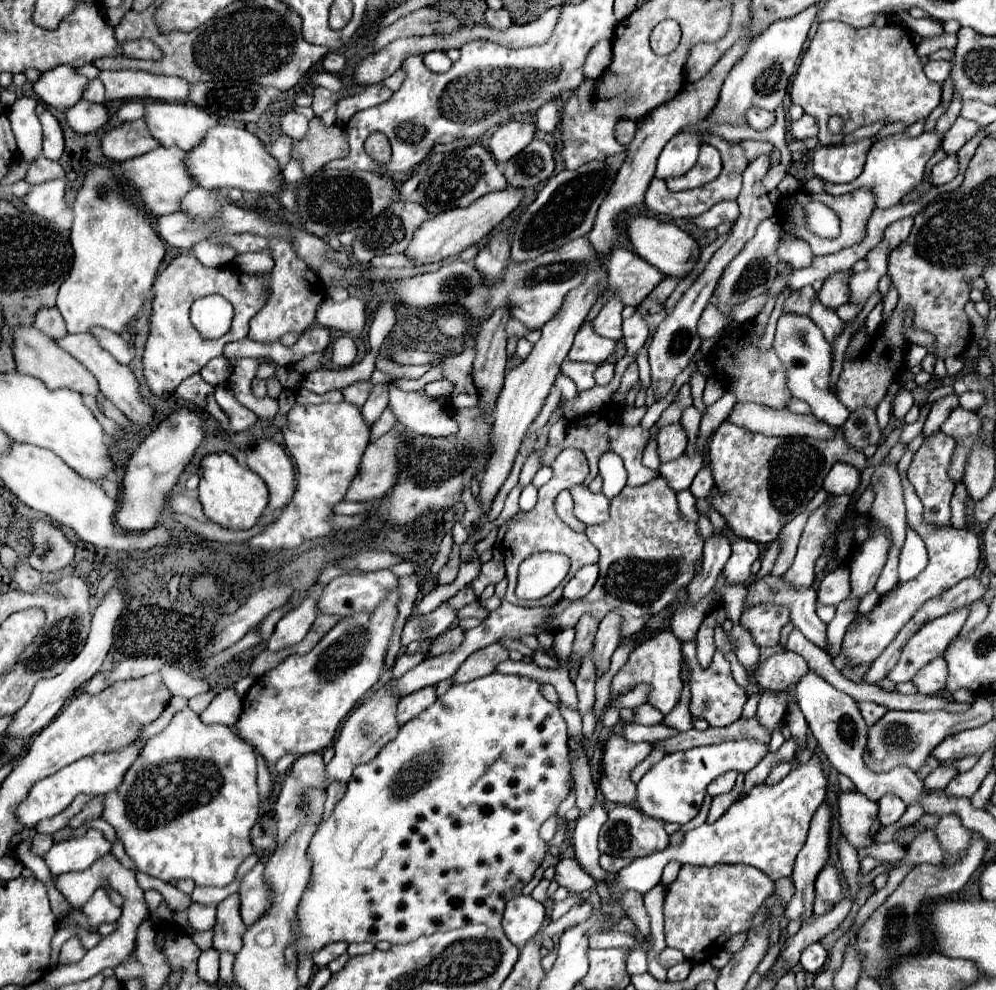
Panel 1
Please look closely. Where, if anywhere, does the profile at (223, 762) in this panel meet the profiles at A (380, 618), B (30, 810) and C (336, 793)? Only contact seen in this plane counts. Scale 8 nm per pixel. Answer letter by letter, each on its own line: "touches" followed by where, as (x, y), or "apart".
A: touches (247, 742)
B: touches (126, 772)
C: apart

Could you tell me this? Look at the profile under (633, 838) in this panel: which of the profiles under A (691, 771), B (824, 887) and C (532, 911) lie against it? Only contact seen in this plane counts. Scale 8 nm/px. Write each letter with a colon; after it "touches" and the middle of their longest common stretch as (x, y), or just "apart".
A: touches (647, 815)
B: apart
C: apart

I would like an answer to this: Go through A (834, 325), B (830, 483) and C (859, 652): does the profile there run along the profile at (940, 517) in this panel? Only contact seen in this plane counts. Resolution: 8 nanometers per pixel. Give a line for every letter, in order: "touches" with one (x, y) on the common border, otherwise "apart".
A: apart
B: apart
C: touches (923, 505)

